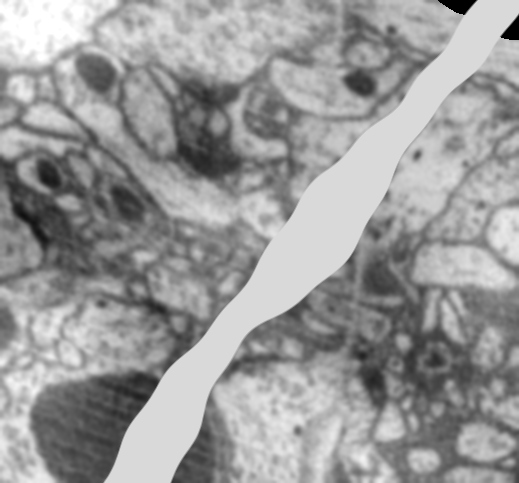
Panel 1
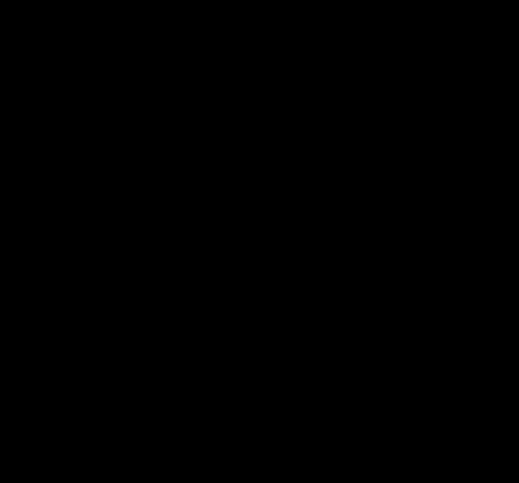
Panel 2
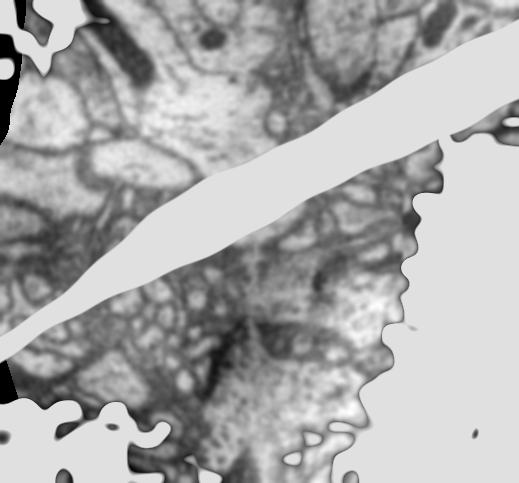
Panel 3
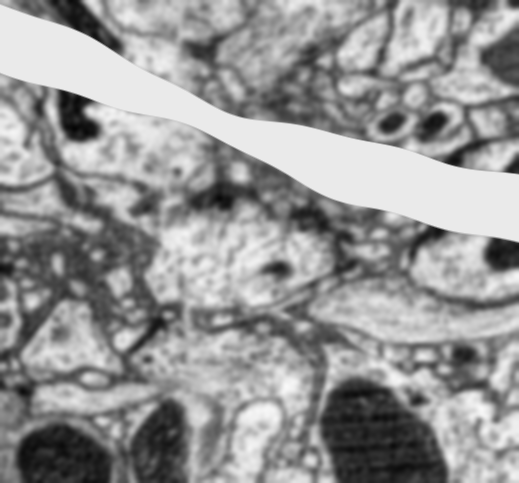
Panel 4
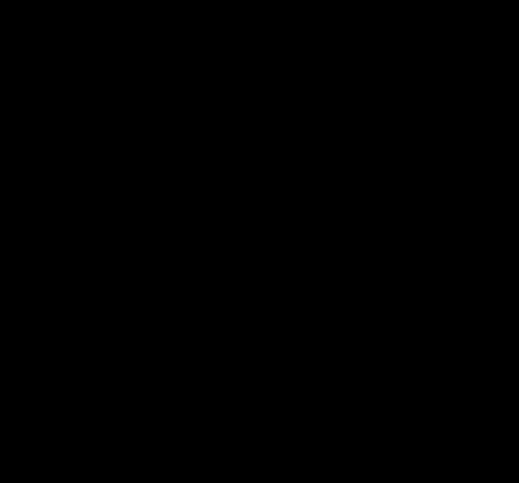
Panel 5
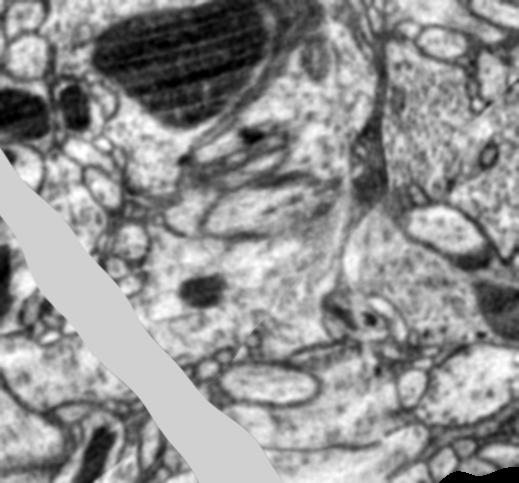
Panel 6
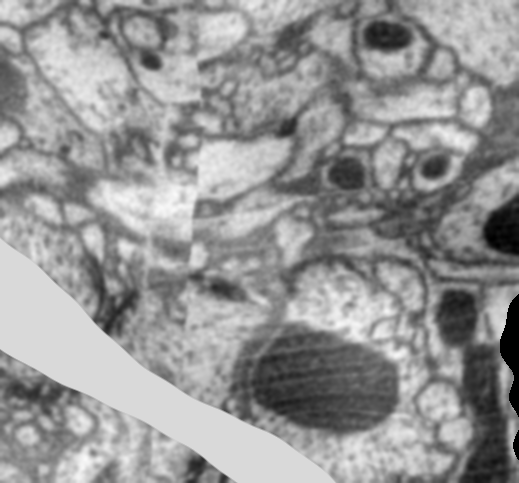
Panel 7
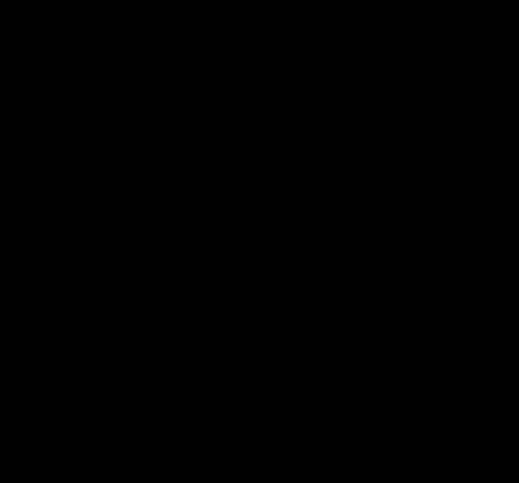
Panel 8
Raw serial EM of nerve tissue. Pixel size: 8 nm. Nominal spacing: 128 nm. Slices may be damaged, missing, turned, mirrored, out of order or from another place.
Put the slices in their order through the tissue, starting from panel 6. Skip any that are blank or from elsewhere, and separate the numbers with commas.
6, 7, 1, 3, 4

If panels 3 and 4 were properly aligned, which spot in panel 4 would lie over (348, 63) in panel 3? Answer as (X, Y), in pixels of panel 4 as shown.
(308, 27)

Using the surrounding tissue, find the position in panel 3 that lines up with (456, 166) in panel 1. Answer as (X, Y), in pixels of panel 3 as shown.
(123, 73)

